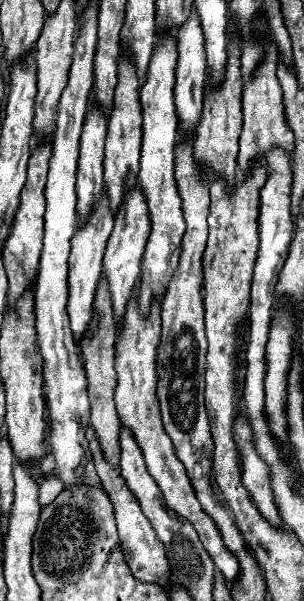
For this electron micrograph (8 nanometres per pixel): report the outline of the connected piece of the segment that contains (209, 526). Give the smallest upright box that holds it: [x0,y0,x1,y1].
[114,291,240,585]

